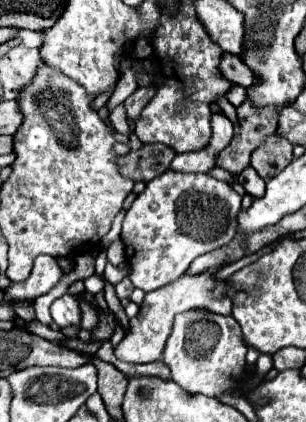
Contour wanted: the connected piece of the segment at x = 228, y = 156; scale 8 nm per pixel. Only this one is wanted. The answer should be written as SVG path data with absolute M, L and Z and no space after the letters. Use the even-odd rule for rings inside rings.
M245 100L237 108L237 118L241 132L231 140L231 144L221 152L217 158L217 166L229 170L231 174L239 174L243 168L249 166L251 152L265 142L267 136L275 134L277 130L277 116L275 108L263 108L257 112L249 100Z

